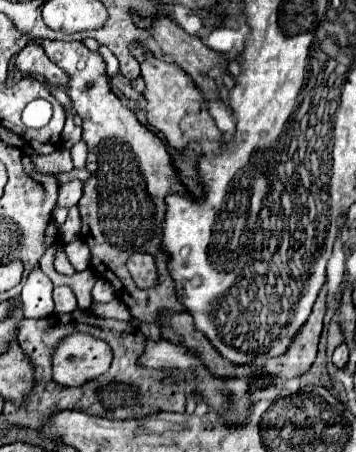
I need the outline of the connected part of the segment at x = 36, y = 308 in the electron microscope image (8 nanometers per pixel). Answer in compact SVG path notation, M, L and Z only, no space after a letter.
M31 270L23 292L21 292L21 302L23 302L23 316L25 318L45 318L53 314L53 284L51 280L39 270Z

